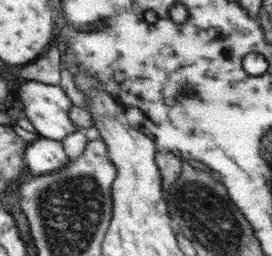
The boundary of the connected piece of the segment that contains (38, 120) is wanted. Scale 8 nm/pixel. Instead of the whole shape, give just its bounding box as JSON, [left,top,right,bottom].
[17,80,77,142]

